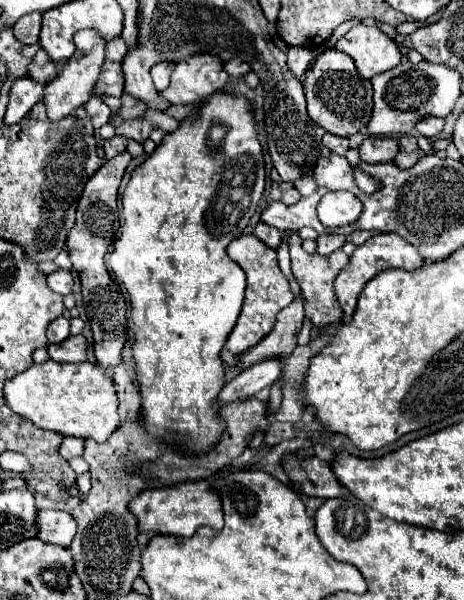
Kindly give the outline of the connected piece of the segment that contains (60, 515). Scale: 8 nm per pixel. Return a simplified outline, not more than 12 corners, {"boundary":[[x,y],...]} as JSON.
{"boundary":[[42,509],[36,537],[68,547],[76,523],[66,511]]}

